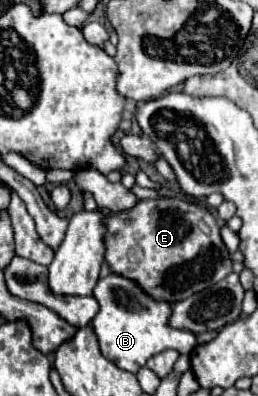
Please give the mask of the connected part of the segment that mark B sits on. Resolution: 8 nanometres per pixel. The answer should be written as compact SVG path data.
M108 274L106 278L98 280L94 288L94 298L100 304L100 312L94 316L92 326L100 340L102 354L120 366L122 370L128 370L136 374L148 358L154 354L174 348L180 354L190 354L196 346L196 336L188 330L176 330L168 326L168 318L172 314L170 304L166 302L154 302L148 294L138 290L134 282L128 278L122 278L118 274Z

